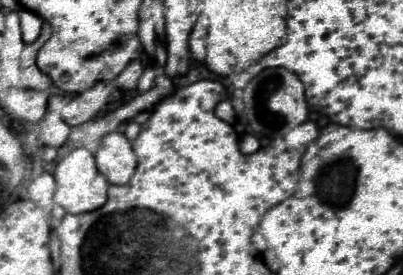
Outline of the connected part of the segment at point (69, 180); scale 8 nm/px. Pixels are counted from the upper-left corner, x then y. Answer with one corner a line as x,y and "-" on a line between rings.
86,148
72,150
64,160
58,162
58,166
54,170
54,178
56,178
54,202
60,204
66,212
70,212
70,214
82,214
82,212
92,212
92,210
98,210
100,206
104,206
106,192
108,192
110,184
98,172
94,156
92,156
90,150
86,150

